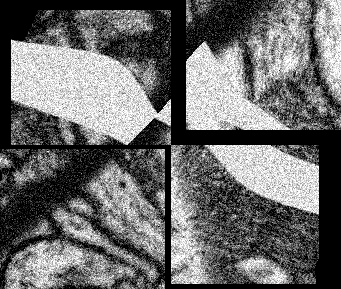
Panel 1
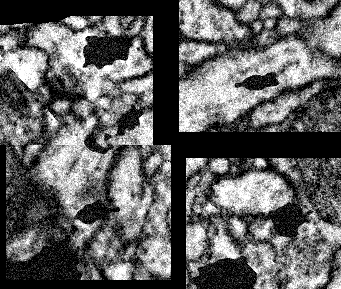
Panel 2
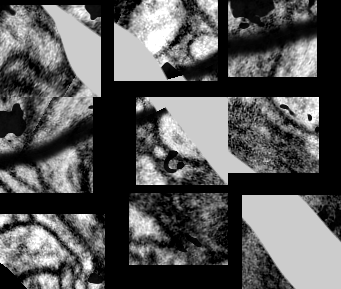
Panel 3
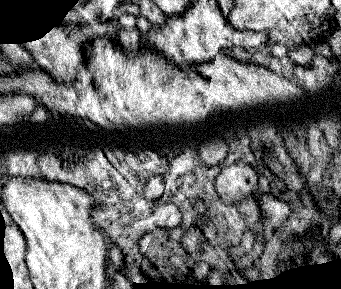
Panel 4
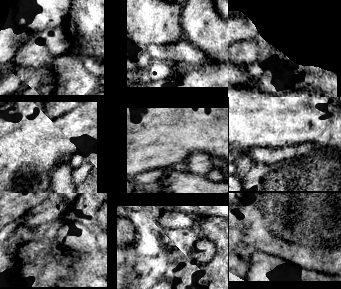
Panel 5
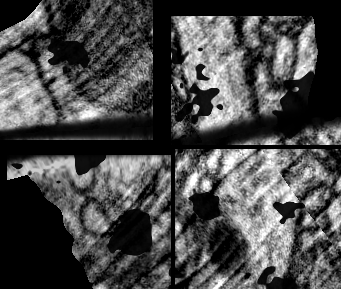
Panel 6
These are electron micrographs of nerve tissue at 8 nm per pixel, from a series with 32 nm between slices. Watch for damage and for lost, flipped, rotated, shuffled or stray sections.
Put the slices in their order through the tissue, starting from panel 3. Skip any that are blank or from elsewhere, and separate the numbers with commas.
3, 1, 2, 4, 5, 6

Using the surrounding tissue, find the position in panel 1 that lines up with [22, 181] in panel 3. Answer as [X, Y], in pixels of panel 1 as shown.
[78, 214]

